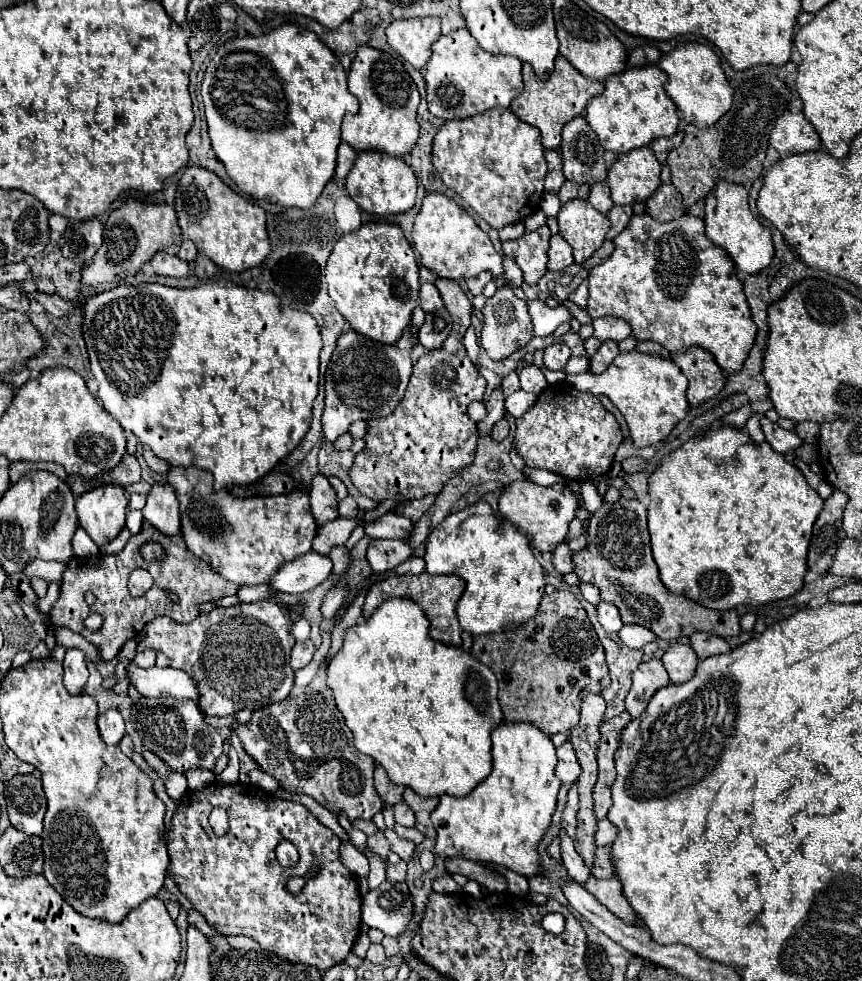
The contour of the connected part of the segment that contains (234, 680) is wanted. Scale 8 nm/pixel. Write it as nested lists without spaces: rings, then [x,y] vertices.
[[[266,600],[258,602],[240,602],[228,608],[214,608],[208,614],[198,616],[198,620],[190,624],[178,624],[168,616],[158,616],[144,628],[146,637],[137,644],[136,651],[145,648],[162,650],[170,658],[170,666],[186,672],[198,686],[200,700],[198,708],[206,716],[228,716],[236,710],[248,708],[258,710],[266,704],[284,700],[294,684],[294,670],[290,668],[290,652],[294,648],[292,636],[292,618],[290,614],[266,614]]]

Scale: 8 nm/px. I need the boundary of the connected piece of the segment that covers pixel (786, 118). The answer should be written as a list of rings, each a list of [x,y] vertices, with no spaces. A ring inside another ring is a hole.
[[[802,112],[782,114],[770,132],[770,142],[782,156],[822,148],[818,132]]]

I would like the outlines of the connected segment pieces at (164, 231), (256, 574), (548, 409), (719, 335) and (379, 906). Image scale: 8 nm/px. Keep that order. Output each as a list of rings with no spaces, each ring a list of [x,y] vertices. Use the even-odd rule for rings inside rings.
[[[128,200],[114,210],[104,228],[104,244],[96,252],[94,260],[82,268],[82,284],[100,286],[134,276],[152,256],[160,250],[176,248],[182,242],[182,232],[176,224],[176,212],[168,204],[144,204],[140,200]]]
[[[174,466],[168,470],[166,478],[180,500],[186,546],[220,576],[238,586],[268,584],[270,576],[274,576],[284,562],[290,562],[294,556],[306,554],[312,548],[316,522],[310,514],[310,496],[306,490],[296,488],[282,496],[234,498],[226,490],[216,492],[212,488],[210,472],[198,468],[186,470],[184,466]]]
[[[568,382],[552,384],[538,396],[536,404],[516,420],[514,448],[530,468],[544,468],[576,482],[588,482],[604,476],[620,446],[622,430],[612,412],[596,396],[576,390]]]
[[[634,214],[624,232],[616,236],[614,244],[614,254],[604,264],[594,266],[588,276],[590,296],[586,310],[590,318],[622,318],[632,326],[632,336],[638,342],[652,340],[662,344],[668,352],[686,352],[692,346],[700,346],[714,356],[716,364],[724,372],[740,372],[754,344],[756,324],[752,322],[734,262],[726,256],[726,252],[722,252],[722,248],[708,242],[704,234],[704,220],[684,214],[672,222],[658,222],[648,214]]]
[[[382,882],[378,888],[362,894],[362,922],[386,936],[398,936],[412,918],[412,898],[406,882]]]

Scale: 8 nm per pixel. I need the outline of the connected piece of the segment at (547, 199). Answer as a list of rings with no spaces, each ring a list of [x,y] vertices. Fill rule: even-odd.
[[[546,192],[544,198],[542,198],[542,202],[540,202],[540,210],[542,210],[546,216],[556,218],[556,214],[558,214],[558,210],[560,210],[560,200],[558,200],[558,196],[552,194],[552,192]]]

